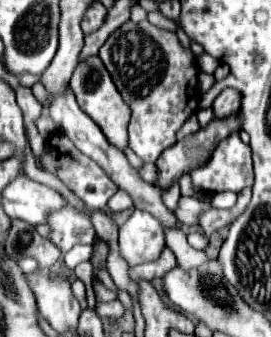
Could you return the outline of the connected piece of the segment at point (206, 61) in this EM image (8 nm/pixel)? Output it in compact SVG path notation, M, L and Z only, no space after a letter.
M202 53L202 55L198 57L198 65L200 65L200 69L202 69L204 73L208 73L208 75L214 75L214 71L216 71L216 67L218 67L220 63L218 63L218 59L210 57L208 53Z

